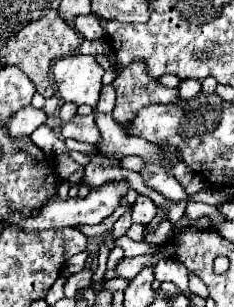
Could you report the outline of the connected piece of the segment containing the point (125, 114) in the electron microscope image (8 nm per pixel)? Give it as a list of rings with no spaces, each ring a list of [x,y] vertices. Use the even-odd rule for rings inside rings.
[[[137,58],[129,66],[119,68],[117,78],[113,80],[115,88],[115,108],[113,118],[119,126],[127,128],[137,112],[149,104],[177,104],[179,88],[167,88],[159,80],[151,78],[147,72],[145,60]]]

